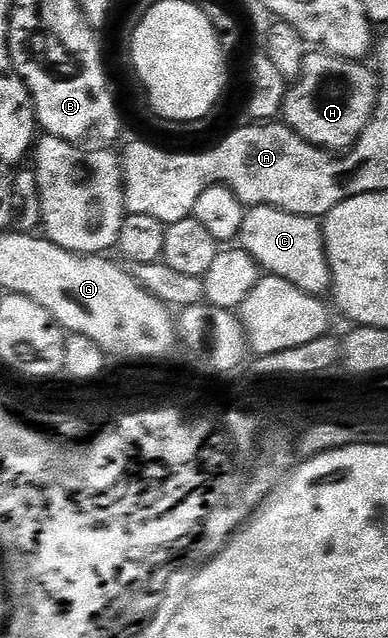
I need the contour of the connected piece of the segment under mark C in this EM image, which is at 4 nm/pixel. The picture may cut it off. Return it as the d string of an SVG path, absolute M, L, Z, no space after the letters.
M279 207L250 208L243 222L241 246L248 251L266 274L276 275L310 295L326 296L332 290L331 266L319 219L294 215Z

